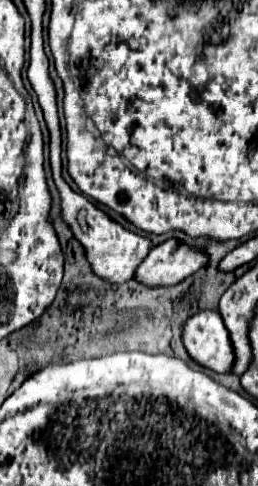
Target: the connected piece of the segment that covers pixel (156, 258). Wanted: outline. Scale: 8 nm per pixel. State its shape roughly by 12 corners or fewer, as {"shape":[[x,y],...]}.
{"shape":[[169,238],[151,248],[135,278],[169,286],[207,264],[203,248]]}

